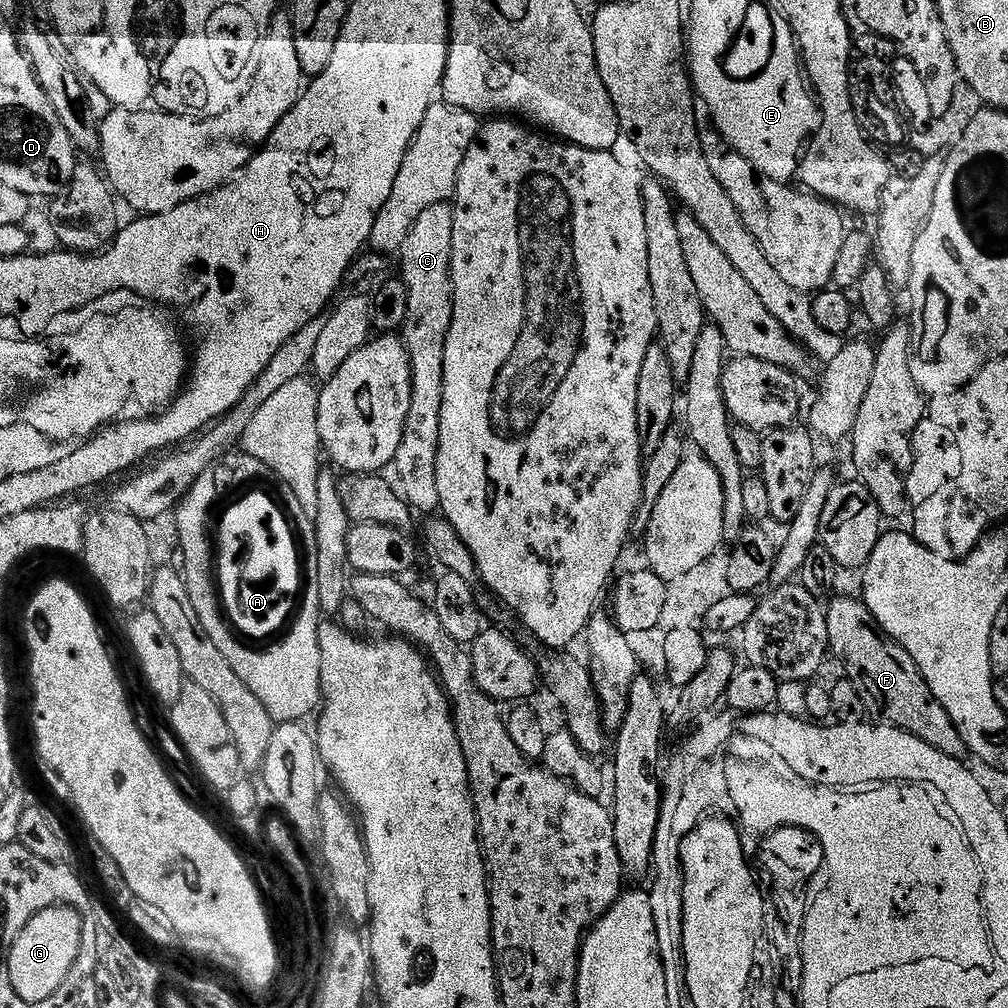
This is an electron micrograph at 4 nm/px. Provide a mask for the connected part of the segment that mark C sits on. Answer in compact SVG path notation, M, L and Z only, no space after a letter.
M445 202L430 206L414 222L406 242L398 253L399 275L408 291L408 309L402 329L402 339L412 367L412 397L410 414L402 442L394 461L395 479L409 508L417 513L432 514L440 507L438 498L438 434L442 422L442 390L446 362L446 334L454 314L452 301L452 247L454 246L454 214L452 204Z

